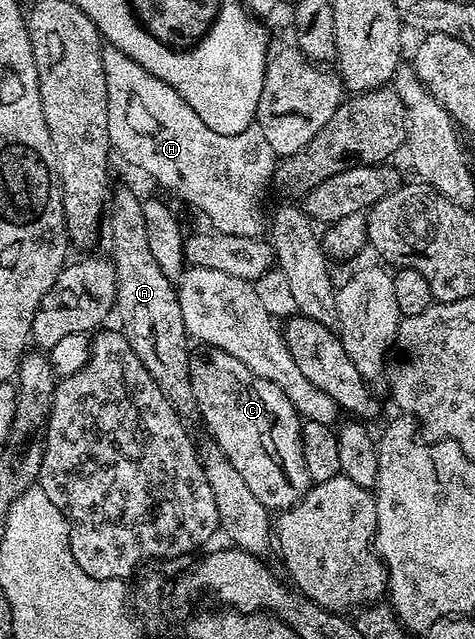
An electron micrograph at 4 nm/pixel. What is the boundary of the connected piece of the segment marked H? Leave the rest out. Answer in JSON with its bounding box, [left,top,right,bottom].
[102,45,276,237]

